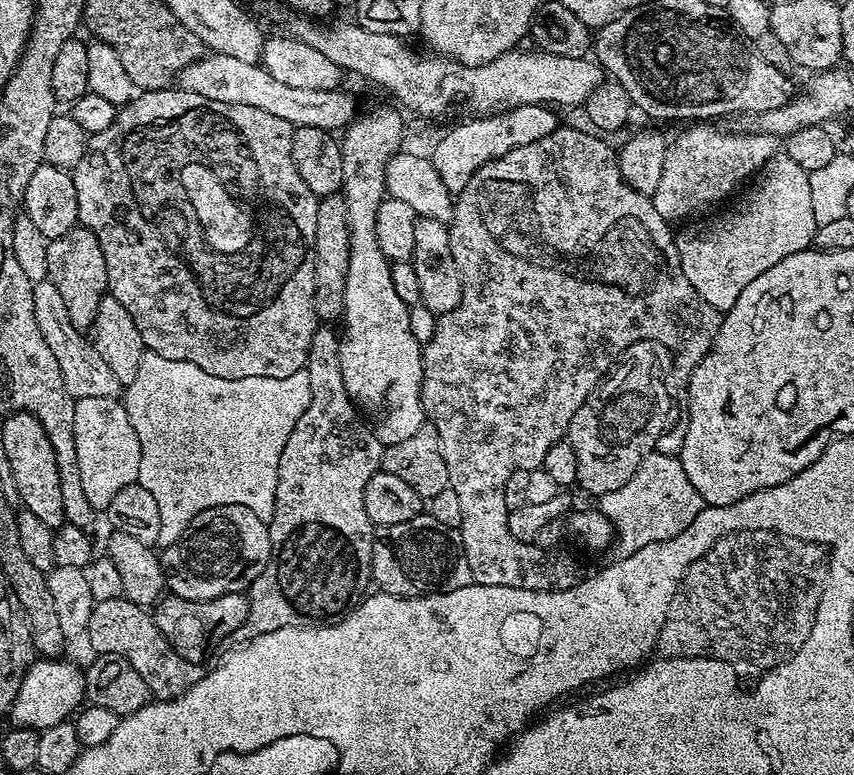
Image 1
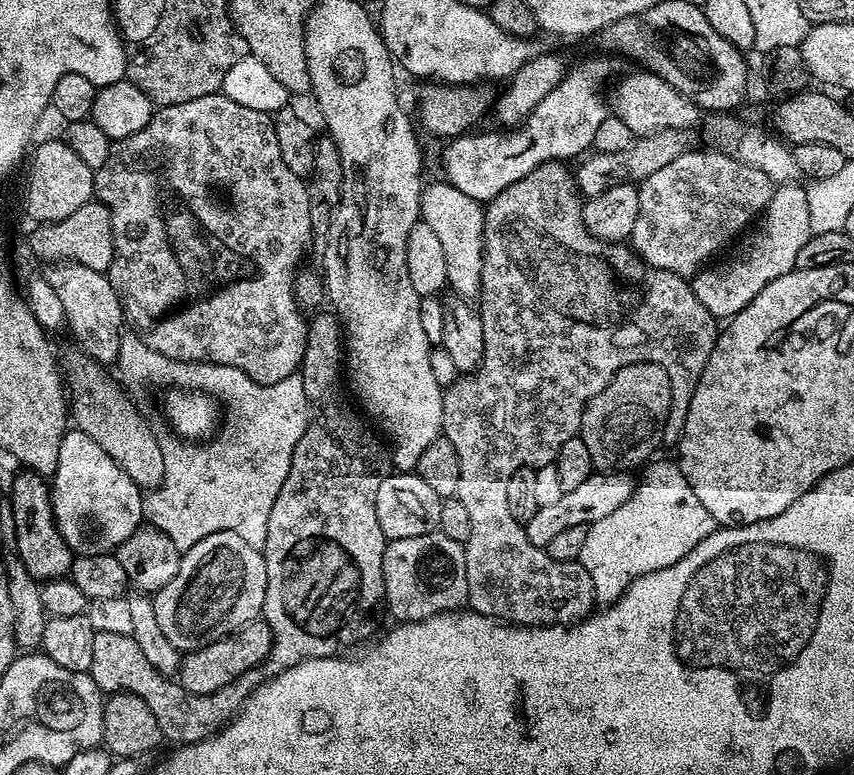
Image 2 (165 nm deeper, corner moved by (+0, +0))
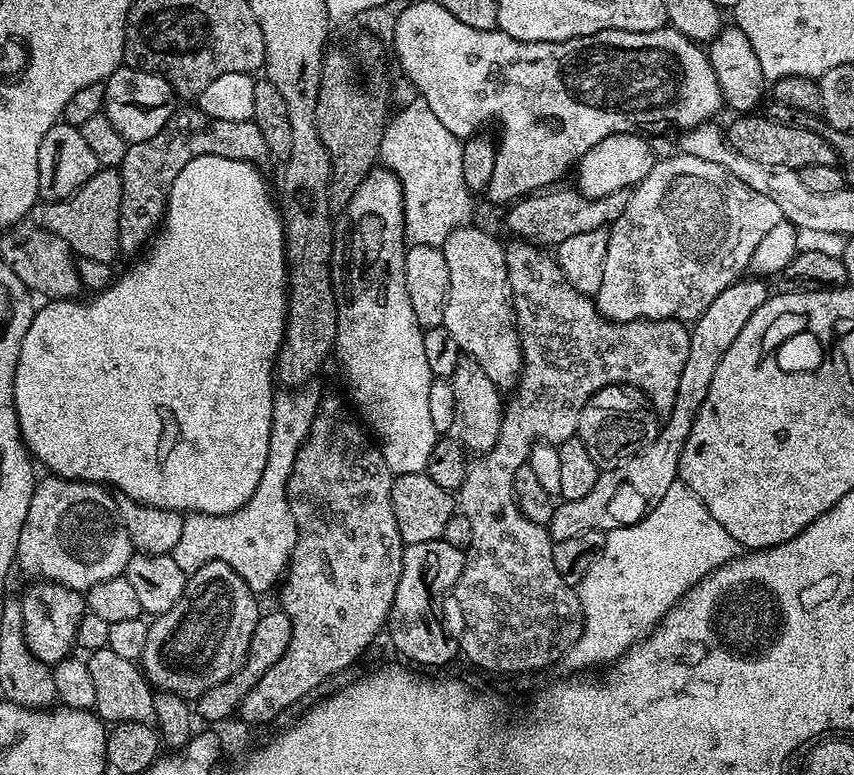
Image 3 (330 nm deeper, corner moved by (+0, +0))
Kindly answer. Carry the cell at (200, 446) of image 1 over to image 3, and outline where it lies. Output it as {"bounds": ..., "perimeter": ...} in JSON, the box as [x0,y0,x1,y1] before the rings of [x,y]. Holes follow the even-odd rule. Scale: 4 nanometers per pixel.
{"bounds":[170,390,310,594],"perimeter":[[[298,390],[283,391],[277,391],[272,397],[272,429],[266,468],[262,470],[258,490],[254,490],[252,497],[229,516],[192,514],[185,519],[182,534],[170,553],[184,573],[197,572],[211,560],[221,560],[231,566],[257,594],[263,594],[275,582],[277,585],[285,575],[288,559],[296,545],[296,523],[288,505],[288,479],[300,449],[298,444],[310,399],[307,393]]]}

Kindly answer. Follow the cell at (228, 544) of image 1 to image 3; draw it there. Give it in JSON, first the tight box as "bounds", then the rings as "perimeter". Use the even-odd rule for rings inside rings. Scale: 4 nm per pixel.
{"bounds":[142,560,262,702],"perimeter":[[[211,560],[197,572],[191,573],[185,582],[185,592],[178,598],[177,604],[148,624],[142,657],[142,671],[148,677],[148,683],[153,689],[195,702],[202,694],[218,686],[218,682],[226,682],[226,678],[242,667],[250,650],[254,626],[258,626],[262,615],[262,608],[256,605],[256,600],[257,593],[252,592],[248,583],[226,562]]]}

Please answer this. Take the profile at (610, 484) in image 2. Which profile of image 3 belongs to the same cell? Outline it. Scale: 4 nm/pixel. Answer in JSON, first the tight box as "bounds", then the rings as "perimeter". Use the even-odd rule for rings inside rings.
{"bounds":[546,278,768,541],"perimeter":[[[741,278],[735,280],[691,325],[690,354],[686,354],[686,366],[682,366],[682,378],[678,382],[678,395],[674,398],[674,410],[660,425],[660,433],[650,446],[642,452],[623,460],[617,468],[605,468],[601,471],[598,482],[583,498],[564,500],[557,503],[554,518],[546,526],[553,541],[562,538],[575,538],[587,532],[610,533],[615,528],[625,528],[636,524],[662,498],[666,498],[666,490],[677,483],[680,470],[682,450],[686,446],[686,438],[690,438],[690,426],[694,426],[694,418],[698,410],[702,410],[702,402],[706,402],[706,394],[710,394],[710,382],[714,382],[714,370],[718,370],[718,362],[722,362],[722,354],[730,350],[730,342],[738,338],[742,326],[750,322],[750,314],[758,310],[768,301],[768,289],[763,279]]]}

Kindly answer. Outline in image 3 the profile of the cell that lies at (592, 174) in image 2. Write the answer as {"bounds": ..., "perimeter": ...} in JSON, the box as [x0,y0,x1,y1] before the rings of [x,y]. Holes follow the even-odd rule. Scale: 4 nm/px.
{"bounds":[504,187,630,246],"perimeter":[[[571,187],[559,188],[529,194],[515,201],[505,211],[509,212],[504,216],[504,224],[516,235],[513,237],[537,246],[557,246],[574,234],[607,229],[620,217],[622,210],[626,210],[626,202],[630,195],[629,189],[623,188],[597,200],[589,200]],[[556,190],[557,192],[552,192]]]}

